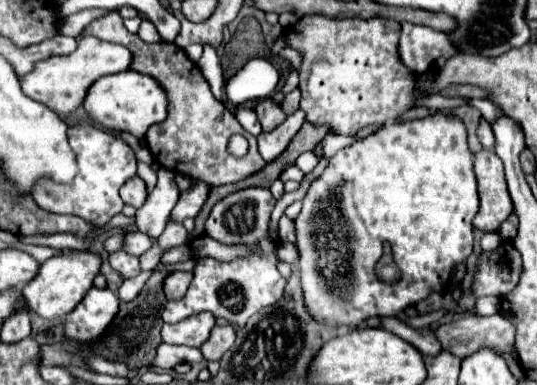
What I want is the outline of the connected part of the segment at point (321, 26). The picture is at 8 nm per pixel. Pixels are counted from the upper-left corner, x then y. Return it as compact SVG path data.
M304 16L296 24L282 30L276 38L284 40L288 48L302 54L300 64L300 110L306 114L306 122L314 126L328 126L328 132L342 136L356 136L362 128L372 124L390 124L404 112L408 112L416 98L416 72L410 70L398 54L400 24L396 20L372 18L372 20L330 20L324 16Z

